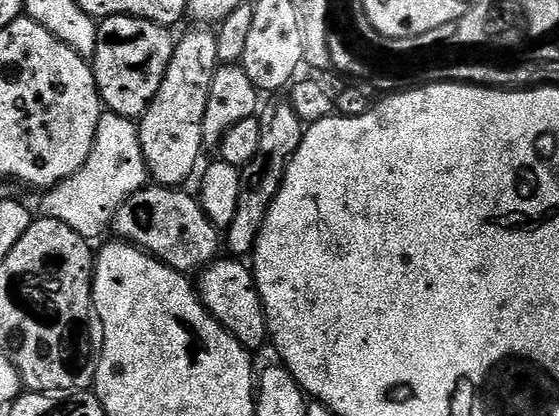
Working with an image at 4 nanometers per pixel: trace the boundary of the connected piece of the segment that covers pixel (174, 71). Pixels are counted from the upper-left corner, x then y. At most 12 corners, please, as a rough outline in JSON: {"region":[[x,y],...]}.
{"region":[[217,34],[174,44],[137,124],[149,178],[181,188],[204,154]]}

